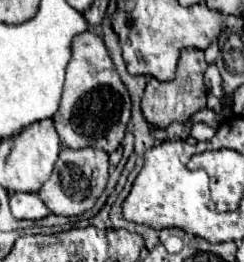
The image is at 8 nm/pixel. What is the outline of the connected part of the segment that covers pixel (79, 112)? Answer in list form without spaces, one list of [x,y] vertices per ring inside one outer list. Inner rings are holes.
[[[91,31],[77,35],[77,39],[73,39],[73,59],[67,67],[61,107],[57,115],[53,115],[61,145],[69,149],[95,147],[103,149],[105,153],[113,153],[123,141],[129,119],[131,97],[113,67],[103,39]]]

